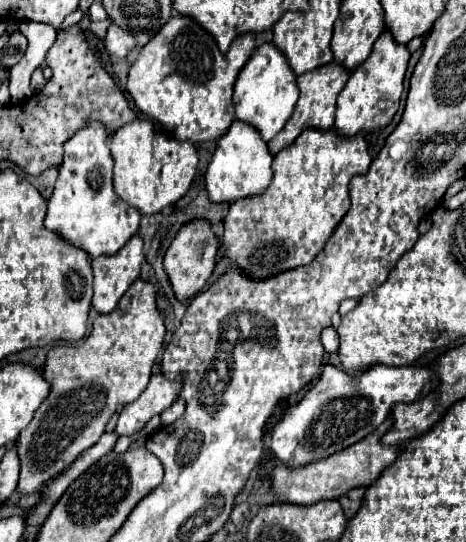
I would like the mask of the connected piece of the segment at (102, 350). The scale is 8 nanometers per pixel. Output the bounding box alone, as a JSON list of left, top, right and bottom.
[16,279,166,497]

